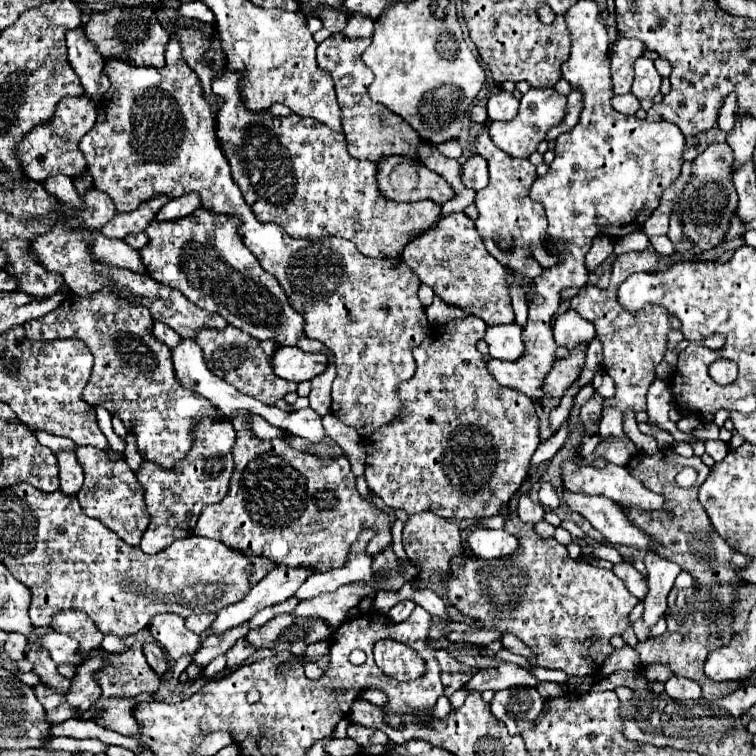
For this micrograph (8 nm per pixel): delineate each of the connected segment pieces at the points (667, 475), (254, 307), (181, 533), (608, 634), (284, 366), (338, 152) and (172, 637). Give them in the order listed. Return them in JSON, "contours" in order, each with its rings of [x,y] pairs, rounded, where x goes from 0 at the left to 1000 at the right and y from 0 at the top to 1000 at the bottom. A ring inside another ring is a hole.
{"contours":[[[[872,594],[864,602],[843,599],[832,607],[829,623],[840,634],[845,634],[856,647],[861,647],[864,652],[872,652],[880,660],[880,668],[872,676],[848,676],[845,671],[821,671],[824,679],[829,679],[829,687],[835,687],[835,692],[840,692],[840,697],[845,697],[851,705],[856,705],[861,710],[869,734],[898,745],[898,750],[911,755],[917,761],[917,766],[922,769],[919,792],[914,792],[903,803],[909,816],[898,821],[898,835],[880,835],[872,843],[858,843],[856,848],[845,851],[840,861],[845,864],[851,880],[874,874],[893,893],[901,893],[901,896],[909,896],[909,898],[925,903],[930,911],[930,925],[948,927],[948,925],[975,914],[980,909],[980,903],[978,901],[972,901],[972,903],[940,901],[933,893],[930,880],[943,858],[964,853],[972,840],[972,835],[967,832],[970,792],[978,779],[978,771],[983,771],[983,763],[972,753],[988,750],[996,737],[988,737],[988,734],[972,729],[970,724],[964,724],[964,718],[956,710],[951,710],[948,702],[943,700],[930,668],[922,660],[922,649],[933,639],[935,628],[940,623],[925,604],[917,602],[909,607],[909,604],[896,602],[888,594],[880,594],[880,597]],[[903,618],[917,618],[922,623],[922,636],[911,647],[901,647],[893,639],[893,631]]],[[[263,274],[253,284],[239,287],[234,292],[202,292],[192,303],[197,321],[184,329],[187,348],[205,372],[237,382],[250,398],[255,398],[266,409],[290,414],[300,422],[300,427],[329,440],[332,446],[364,448],[372,456],[393,456],[393,446],[401,443],[401,419],[382,403],[372,377],[361,369],[361,364],[351,361],[337,337],[321,324],[321,316],[313,306],[316,295],[316,287],[284,282],[271,274]]],[[[263,549],[255,567],[255,589],[247,604],[226,620],[216,620],[202,610],[189,610],[179,623],[181,636],[192,649],[192,665],[200,681],[200,692],[187,713],[187,726],[192,731],[210,731],[221,726],[231,713],[245,713],[255,708],[263,679],[276,665],[290,665],[300,649],[308,626],[308,586],[311,567],[303,557],[279,554],[276,549]]],[[[673,665],[663,671],[660,681],[668,684],[668,702],[687,713],[684,729],[660,739],[634,739],[618,729],[612,734],[602,734],[597,739],[597,755],[586,766],[594,798],[604,803],[610,813],[623,816],[631,832],[657,832],[663,837],[679,837],[687,843],[708,864],[708,869],[700,872],[702,880],[742,885],[750,893],[763,896],[790,890],[800,880],[800,872],[811,864],[806,851],[808,843],[824,840],[827,832],[835,829],[832,813],[845,792],[829,782],[827,771],[813,763],[811,755],[784,750],[769,739],[755,739],[747,721],[731,710],[716,713],[702,692],[692,692],[684,687],[684,681],[676,681]]],[[[372,459],[361,470],[361,488],[380,504],[411,504],[433,491],[435,475],[430,467],[403,467],[396,459]]],[[[282,49],[282,65],[274,70],[274,81],[290,83],[295,94],[287,104],[282,104],[282,120],[295,131],[287,155],[287,181],[292,187],[295,202],[306,218],[308,239],[316,245],[327,271],[335,276],[337,287],[345,295],[366,295],[374,306],[388,316],[406,313],[430,313],[446,311],[462,316],[472,324],[472,329],[483,340],[509,340],[525,343],[530,340],[536,324],[560,308],[565,308],[583,290],[583,269],[573,266],[541,266],[525,269],[517,263],[507,263],[499,247],[499,226],[501,221],[491,213],[464,210],[459,202],[459,187],[454,176],[443,176],[427,163],[403,155],[364,155],[356,147],[335,149],[321,142],[321,131],[316,126],[316,99],[306,99],[295,83],[295,70],[290,67],[290,52]]],[[[229,811],[205,813],[197,824],[197,835],[226,872],[237,872],[247,864],[258,864],[263,856],[263,840],[247,835],[242,816]]]]}

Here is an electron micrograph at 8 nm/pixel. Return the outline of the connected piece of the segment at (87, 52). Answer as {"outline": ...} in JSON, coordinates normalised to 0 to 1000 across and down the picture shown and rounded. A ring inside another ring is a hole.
{"outline":[[[110,36],[91,38],[86,44],[86,52],[89,52],[89,65],[91,65],[91,83],[112,115],[112,128],[128,134],[131,131],[128,126],[131,102],[134,102],[136,83],[139,83],[134,70],[126,67],[128,60],[115,52]]]}

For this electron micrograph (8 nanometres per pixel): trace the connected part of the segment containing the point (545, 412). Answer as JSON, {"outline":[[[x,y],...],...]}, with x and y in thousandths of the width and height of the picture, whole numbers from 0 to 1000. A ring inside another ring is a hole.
{"outline":[[[763,456],[747,475],[737,475],[726,491],[726,496],[718,504],[718,525],[708,528],[708,544],[713,552],[713,578],[716,583],[724,583],[734,570],[726,562],[726,546],[739,538],[750,512],[761,507],[766,499],[771,483],[774,483],[774,470],[776,470],[776,456]]]}

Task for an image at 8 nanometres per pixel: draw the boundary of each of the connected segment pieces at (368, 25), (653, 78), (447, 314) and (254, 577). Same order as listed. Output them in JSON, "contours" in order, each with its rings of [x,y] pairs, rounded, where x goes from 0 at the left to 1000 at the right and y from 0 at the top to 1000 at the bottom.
{"contours":[[[[464,20],[454,46],[459,46],[462,52],[491,49],[493,46],[493,28],[491,28],[491,22],[485,22],[485,20]]],[[[845,75],[840,81],[840,107],[837,107],[837,123],[843,131],[864,131],[872,123],[874,102],[864,86],[861,78]]],[[[575,390],[575,396],[573,396],[573,401],[570,401],[562,411],[565,411],[567,427],[573,427],[573,430],[586,430],[586,427],[591,427],[591,425],[597,425],[597,422],[623,417],[623,414],[618,414],[618,411],[610,411],[607,406],[597,406],[594,401],[586,401],[586,396],[581,396],[578,390]]],[[[321,731],[321,734],[329,737],[332,747],[335,747],[335,758],[332,758],[332,766],[329,766],[332,774],[343,771],[364,750],[364,745],[356,742],[356,739],[351,739],[351,737],[343,737],[343,734],[335,734],[335,731]]]]}

